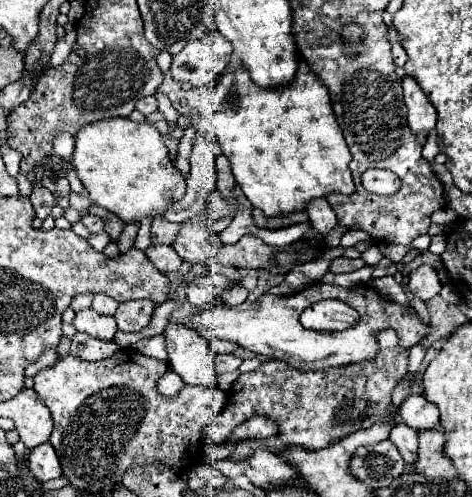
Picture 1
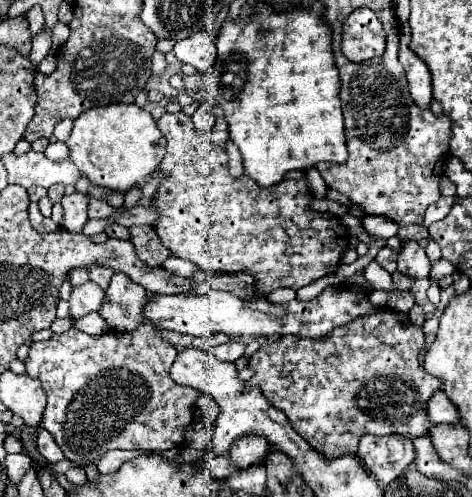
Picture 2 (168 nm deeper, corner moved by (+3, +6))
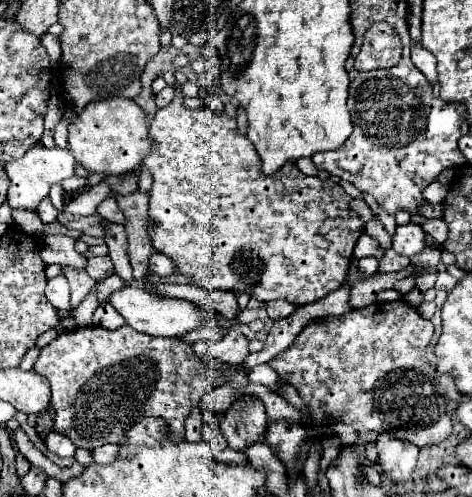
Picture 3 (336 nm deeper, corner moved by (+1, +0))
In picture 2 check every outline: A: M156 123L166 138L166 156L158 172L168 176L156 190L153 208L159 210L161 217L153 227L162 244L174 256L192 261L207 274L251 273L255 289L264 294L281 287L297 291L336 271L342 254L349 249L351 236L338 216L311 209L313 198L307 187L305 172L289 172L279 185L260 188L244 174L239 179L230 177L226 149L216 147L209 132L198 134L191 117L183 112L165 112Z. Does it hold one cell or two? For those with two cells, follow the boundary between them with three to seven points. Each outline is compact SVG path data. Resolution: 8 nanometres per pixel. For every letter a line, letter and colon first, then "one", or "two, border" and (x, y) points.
A: one

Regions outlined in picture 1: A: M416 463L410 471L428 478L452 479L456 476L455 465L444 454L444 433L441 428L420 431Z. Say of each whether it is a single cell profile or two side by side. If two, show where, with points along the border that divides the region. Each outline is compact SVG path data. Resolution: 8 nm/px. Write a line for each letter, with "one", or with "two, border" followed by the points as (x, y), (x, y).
A: one

